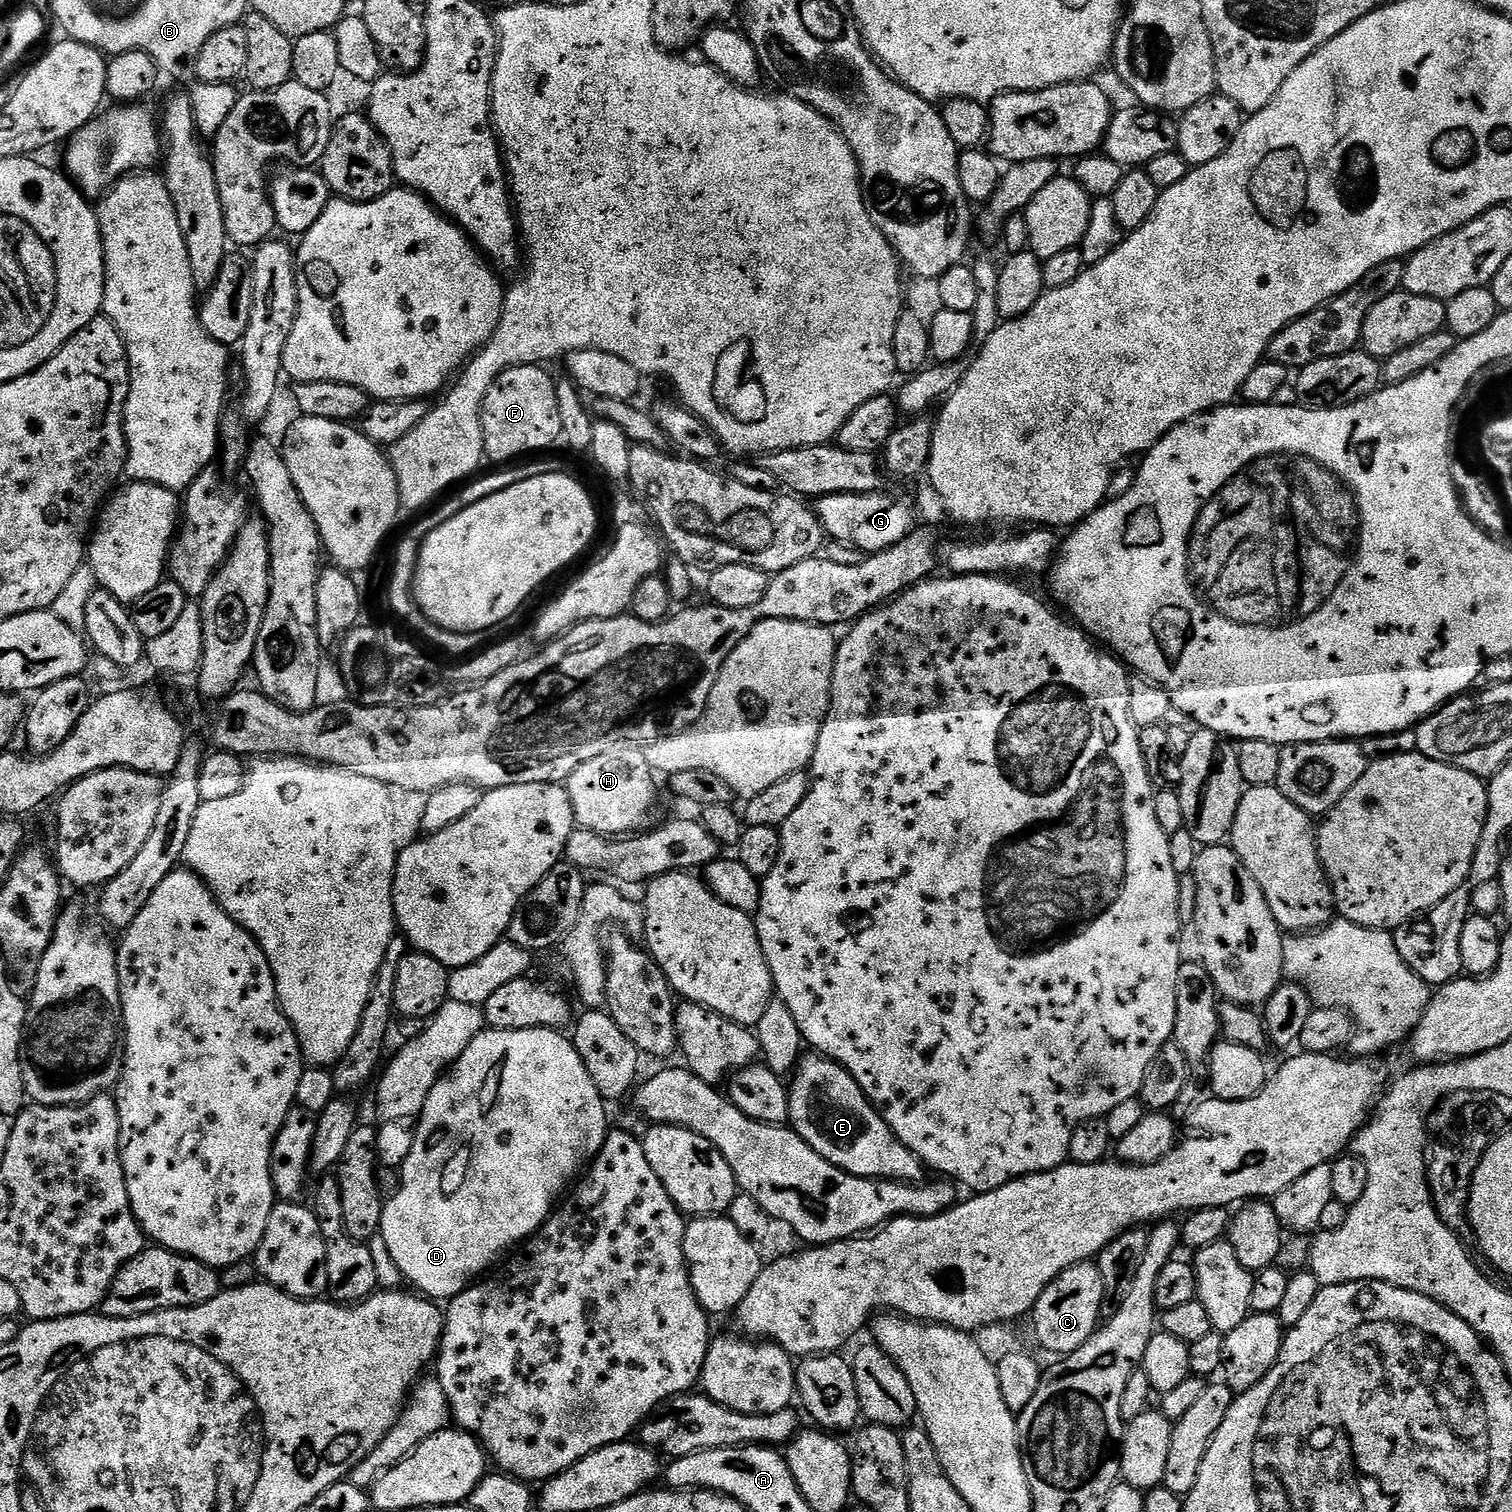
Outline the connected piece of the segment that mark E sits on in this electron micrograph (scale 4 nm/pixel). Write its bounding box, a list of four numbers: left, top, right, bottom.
[788,1054,925,1182]

